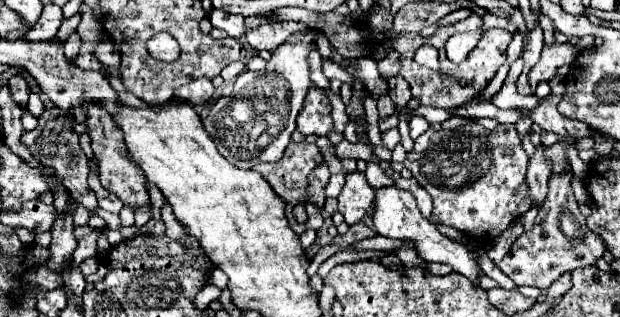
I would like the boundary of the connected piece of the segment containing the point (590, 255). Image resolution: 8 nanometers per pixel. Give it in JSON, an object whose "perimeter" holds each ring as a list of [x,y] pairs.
{"perimeter":[[[564,135],[554,145],[544,147],[544,159],[552,165],[552,175],[548,181],[548,197],[538,211],[536,225],[530,229],[530,233],[520,235],[514,245],[510,247],[508,255],[498,263],[498,267],[520,287],[520,285],[532,285],[538,289],[548,289],[554,279],[558,279],[562,273],[586,265],[596,265],[596,259],[604,253],[604,241],[600,235],[594,235],[586,229],[586,219],[578,209],[578,203],[572,193],[572,167],[566,151],[570,147],[576,147],[576,137]]]}

